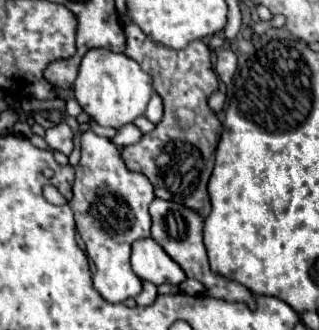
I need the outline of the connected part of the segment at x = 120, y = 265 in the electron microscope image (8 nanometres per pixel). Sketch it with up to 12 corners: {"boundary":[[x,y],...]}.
{"boundary":[[81,133],[69,201],[109,303],[141,293],[131,243],[153,185],[119,147]]}

